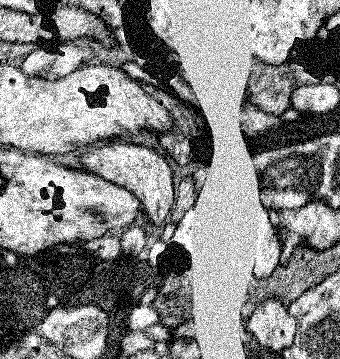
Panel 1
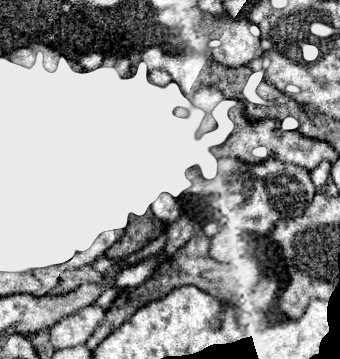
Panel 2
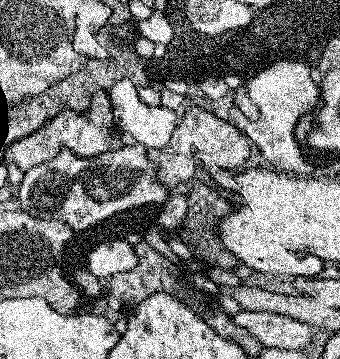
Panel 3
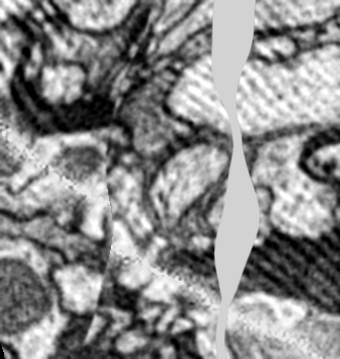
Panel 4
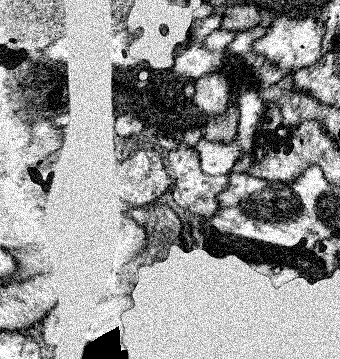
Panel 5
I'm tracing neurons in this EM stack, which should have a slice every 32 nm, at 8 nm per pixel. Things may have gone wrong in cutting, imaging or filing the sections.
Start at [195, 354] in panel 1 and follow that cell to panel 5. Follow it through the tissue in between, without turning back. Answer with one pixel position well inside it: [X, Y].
[241, 17]

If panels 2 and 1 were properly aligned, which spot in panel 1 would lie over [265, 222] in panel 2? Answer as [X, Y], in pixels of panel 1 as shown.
[338, 143]

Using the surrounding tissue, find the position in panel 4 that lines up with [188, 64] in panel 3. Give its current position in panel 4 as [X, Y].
[192, 268]

